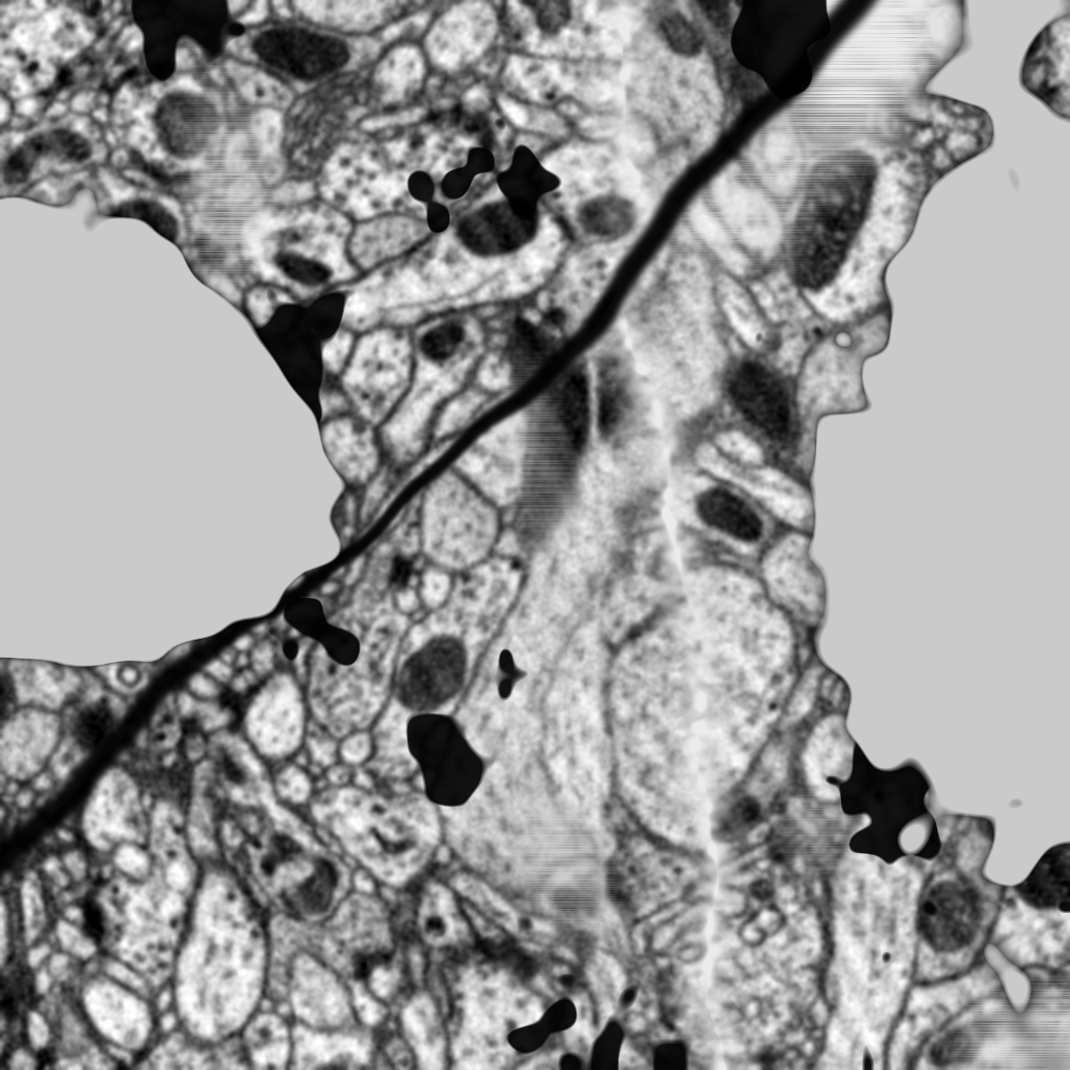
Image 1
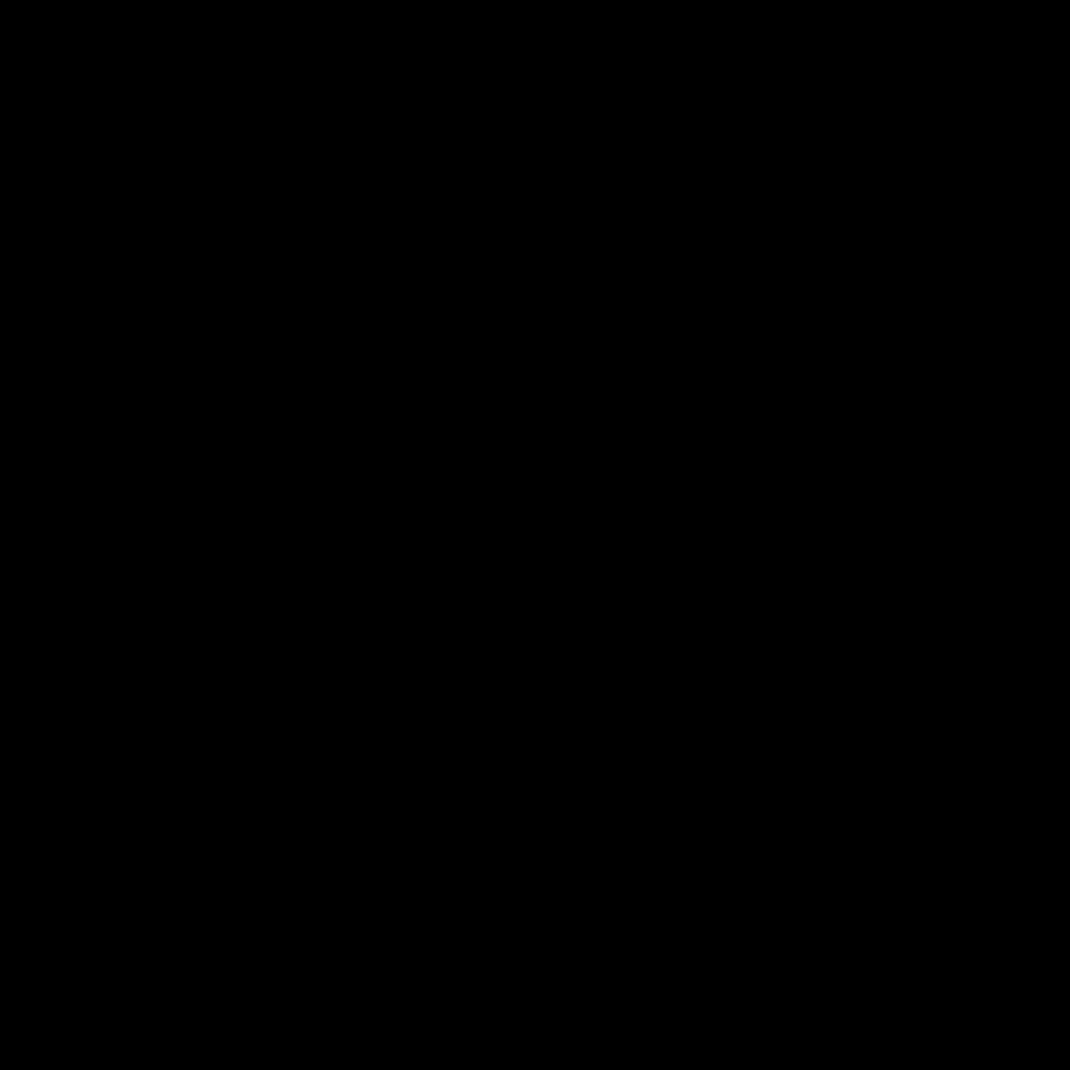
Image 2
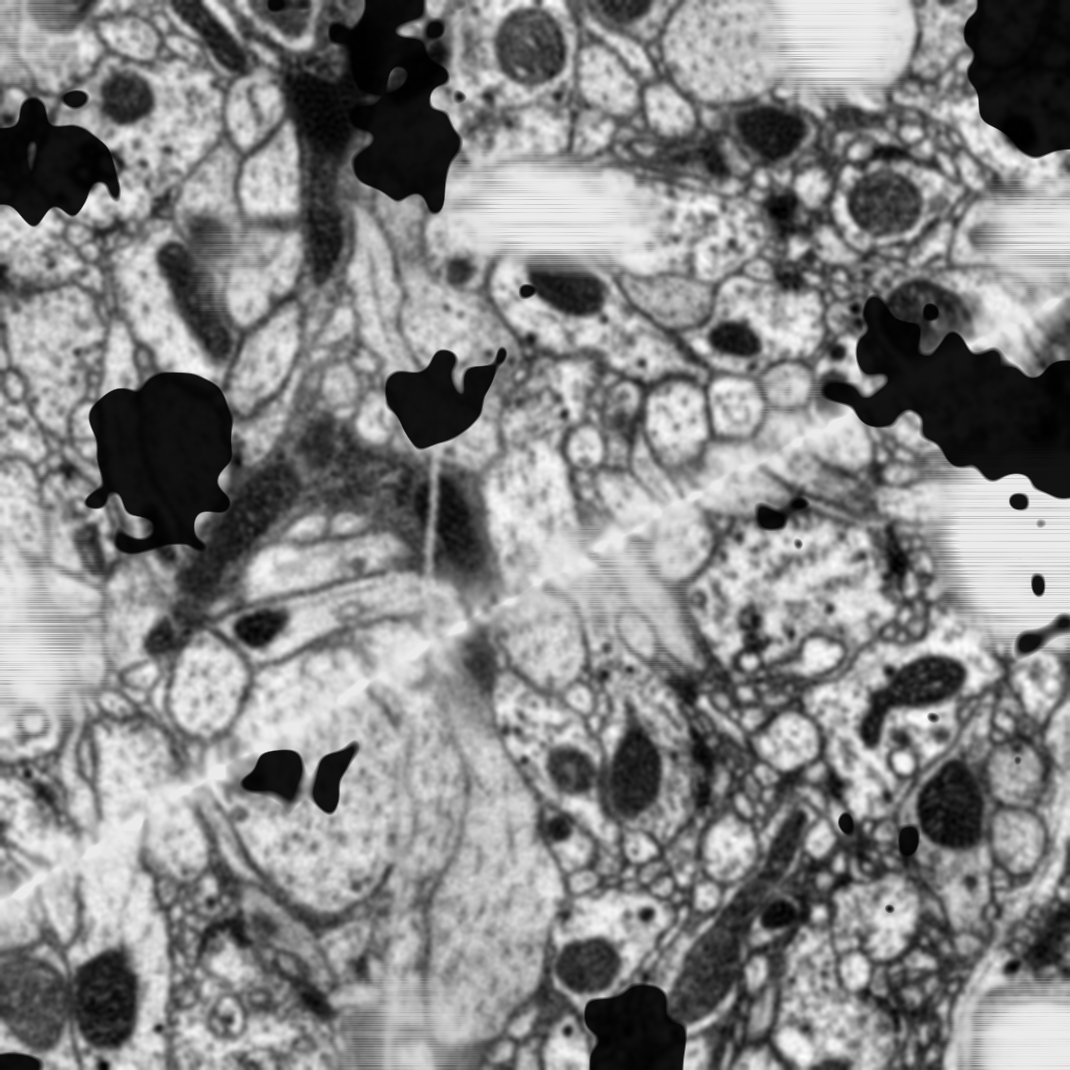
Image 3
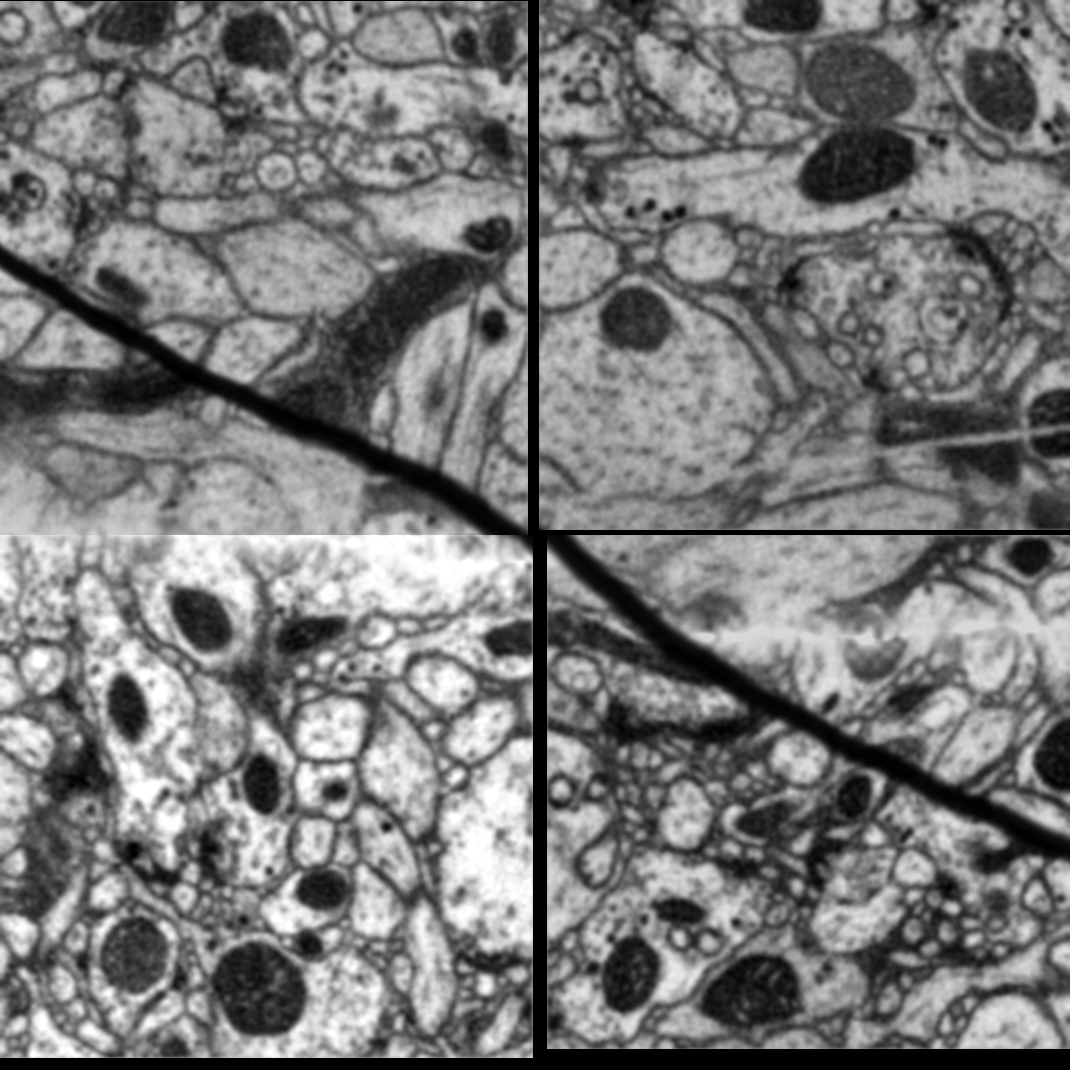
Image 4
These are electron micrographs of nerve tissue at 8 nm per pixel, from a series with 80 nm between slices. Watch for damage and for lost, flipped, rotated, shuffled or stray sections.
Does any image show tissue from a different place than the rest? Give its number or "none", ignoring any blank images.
none

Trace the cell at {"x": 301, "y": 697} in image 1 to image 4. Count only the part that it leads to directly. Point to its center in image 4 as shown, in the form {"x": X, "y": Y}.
{"x": 803, "y": 756}

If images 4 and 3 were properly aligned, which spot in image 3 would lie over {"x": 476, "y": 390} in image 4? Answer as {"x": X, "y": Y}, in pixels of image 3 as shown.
{"x": 306, "y": 614}

